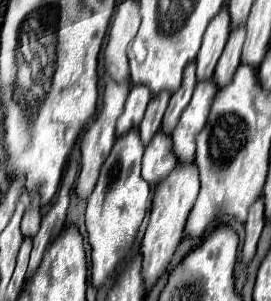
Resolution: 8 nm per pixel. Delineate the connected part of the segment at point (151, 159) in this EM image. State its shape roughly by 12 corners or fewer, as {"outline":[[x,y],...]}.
{"outline":[[160,130],[146,146],[142,176],[156,186],[176,168],[172,138]]}

